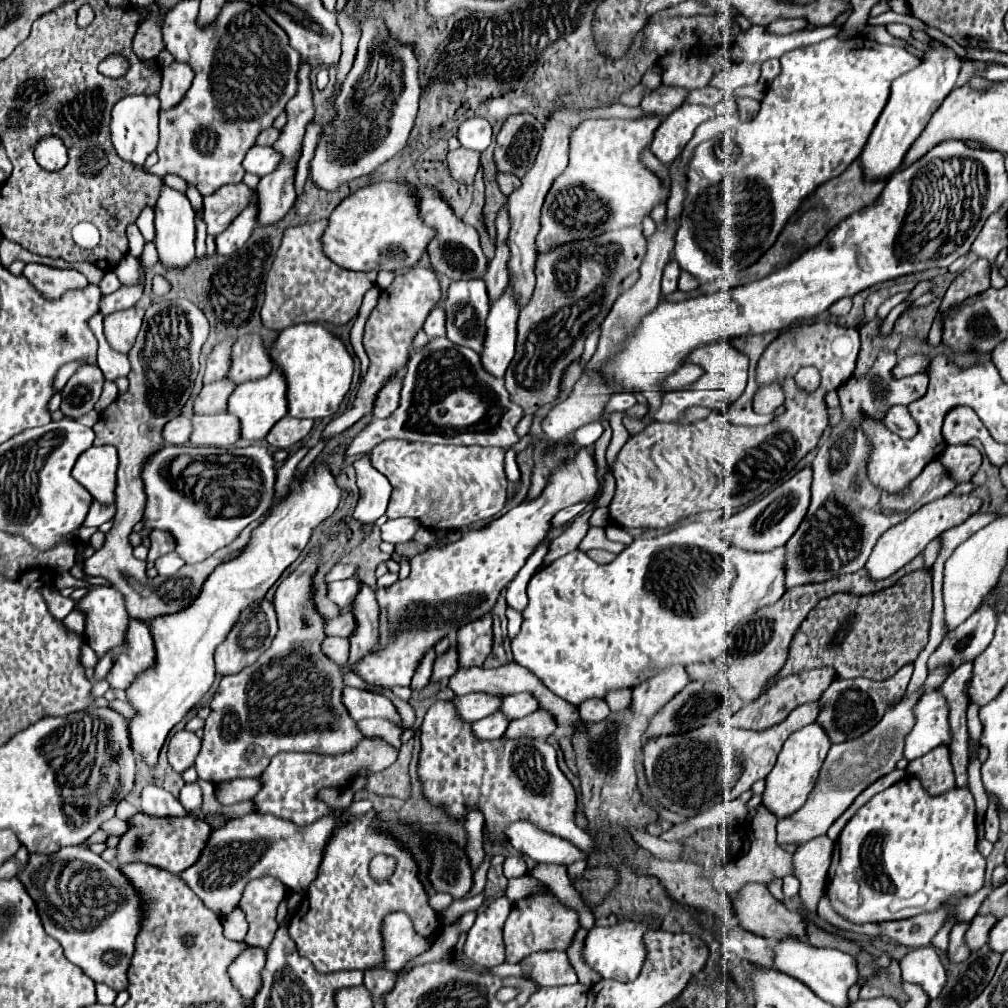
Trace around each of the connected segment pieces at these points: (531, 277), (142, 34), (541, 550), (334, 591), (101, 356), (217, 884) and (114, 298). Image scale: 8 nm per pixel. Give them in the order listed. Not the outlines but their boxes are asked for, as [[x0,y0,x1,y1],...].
[[507,104,643,308],[132,16,163,60],[507,544,547,612],[327,578,359,608],[93,322,129,380],[179,814,341,918],[99,256,145,316]]

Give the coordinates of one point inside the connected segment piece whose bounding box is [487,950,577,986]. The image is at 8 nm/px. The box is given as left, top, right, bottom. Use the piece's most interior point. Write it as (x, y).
(545, 968)

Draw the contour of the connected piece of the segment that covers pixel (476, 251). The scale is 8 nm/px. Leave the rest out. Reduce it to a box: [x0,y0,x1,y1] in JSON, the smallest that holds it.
[415,184,487,280]

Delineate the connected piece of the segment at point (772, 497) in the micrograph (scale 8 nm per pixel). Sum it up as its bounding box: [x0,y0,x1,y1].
[717,466,811,552]

